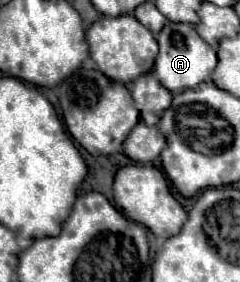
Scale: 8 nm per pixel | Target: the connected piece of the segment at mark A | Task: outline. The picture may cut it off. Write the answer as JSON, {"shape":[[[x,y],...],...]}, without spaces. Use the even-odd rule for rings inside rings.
{"shape":[[[168,21],[158,35],[158,45],[160,53],[156,57],[154,73],[168,91],[180,93],[184,89],[196,89],[202,81],[210,81],[212,69],[216,67],[216,51],[196,33],[194,25]]]}

